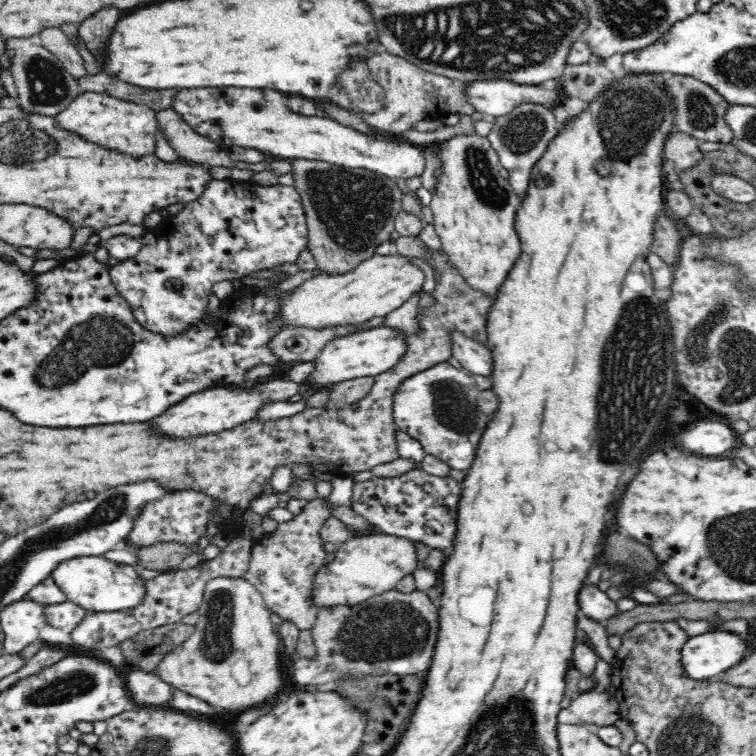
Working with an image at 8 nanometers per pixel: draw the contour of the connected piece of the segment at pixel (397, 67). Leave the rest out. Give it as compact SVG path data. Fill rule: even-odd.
M377 53L378 56L369 56L367 65L369 72L384 88L385 105L382 110L374 114L361 114L361 117L374 128L386 130L386 132L402 132L412 130L414 122L420 122L431 118L441 120L445 114L464 112L468 115L475 111L475 108L464 99L464 83L454 80L441 74L434 74L392 54Z

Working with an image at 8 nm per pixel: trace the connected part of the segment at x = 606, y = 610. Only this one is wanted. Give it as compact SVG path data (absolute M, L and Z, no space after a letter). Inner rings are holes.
M586 582L578 592L578 606L592 620L608 620L618 614L616 601L611 600L597 585Z

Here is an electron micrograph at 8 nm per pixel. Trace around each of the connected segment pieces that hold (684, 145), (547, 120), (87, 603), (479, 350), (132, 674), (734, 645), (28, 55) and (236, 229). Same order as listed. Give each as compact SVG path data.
M676 128L666 141L663 156L666 160L676 162L680 171L690 170L692 166L696 166L698 160L702 160L703 154L698 150L699 144L694 137Z
M522 102L504 116L494 116L488 120L492 127L487 139L491 142L492 149L498 153L501 166L508 171L514 191L524 196L528 190L531 168L540 160L540 156L548 149L550 141L558 134L553 107L535 102Z
M83 556L60 563L51 574L67 600L90 612L116 612L140 606L147 595L147 585L138 574L140 568L112 562L104 556Z
M454 331L451 337L453 356L461 363L462 369L472 375L491 378L494 372L494 360L490 349L458 331Z
M129 670L126 691L136 706L172 708L172 688L154 673Z
M708 632L689 638L682 646L680 662L692 680L703 681L732 668L750 654L748 641L733 632Z
M10 38L6 40L6 50L12 54L8 67L19 98L16 104L24 114L54 117L64 108L68 108L68 104L81 93L78 81L46 48L32 44L28 38Z
M210 179L204 186L204 192L196 201L184 203L183 208L174 215L163 217L162 221L155 228L146 230L140 236L142 248L138 251L136 256L131 259L120 261L120 264L113 266L110 270L110 276L114 286L118 292L128 301L128 305L132 309L132 314L140 326L144 329L164 337L177 337L184 334L192 325L203 320L203 316L208 306L208 296L210 295L211 288L220 281L234 281L240 277L245 277L254 272L266 268L274 268L282 262L289 262L294 264L298 254L307 247L307 226L305 221L304 209L302 206L302 199L294 186L283 186L280 183L270 186L258 185L252 181L232 181L232 180L219 180Z

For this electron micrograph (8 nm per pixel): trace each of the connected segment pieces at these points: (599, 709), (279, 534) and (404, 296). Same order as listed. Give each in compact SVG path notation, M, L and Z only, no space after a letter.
M600 688L580 692L570 703L569 710L592 728L614 725L619 718L619 708L613 692Z
M316 498L308 502L300 514L280 523L274 532L260 536L254 542L244 576L260 591L270 614L277 614L282 620L294 623L300 631L310 632L317 619L316 607L308 596L312 596L314 574L327 562L319 530L328 517L330 509L324 499Z
M393 250L388 256L375 254L348 272L328 274L320 270L286 293L284 298L280 298L278 312L268 323L278 327L278 330L286 327L322 330L344 325L360 325L400 308L416 290L421 290L422 282L422 270L418 269L417 265L410 264L406 257L398 255L396 251Z

